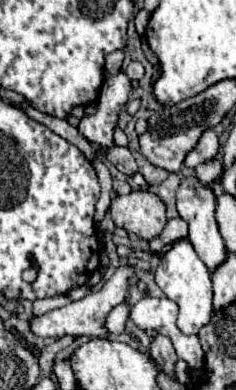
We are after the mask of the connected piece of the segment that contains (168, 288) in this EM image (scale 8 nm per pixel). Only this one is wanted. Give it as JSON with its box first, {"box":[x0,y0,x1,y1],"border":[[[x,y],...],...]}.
{"box":[155,240,213,334],"border":[[[181,240],[173,244],[169,252],[163,254],[159,268],[155,270],[157,286],[179,306],[177,326],[183,334],[199,334],[211,316],[213,316],[213,296],[211,296],[211,274],[201,258],[195,254],[189,240]]]}

